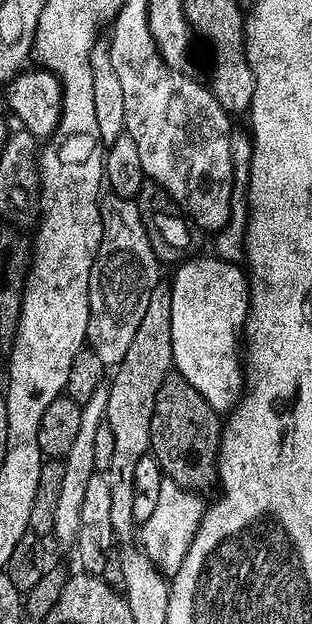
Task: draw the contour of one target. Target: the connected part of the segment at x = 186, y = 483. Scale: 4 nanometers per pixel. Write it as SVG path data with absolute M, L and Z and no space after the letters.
M177 373L167 375L156 393L156 409L152 413L149 454L162 466L162 474L185 491L215 490L218 483L218 446L222 440L219 412L213 411L206 401Z

